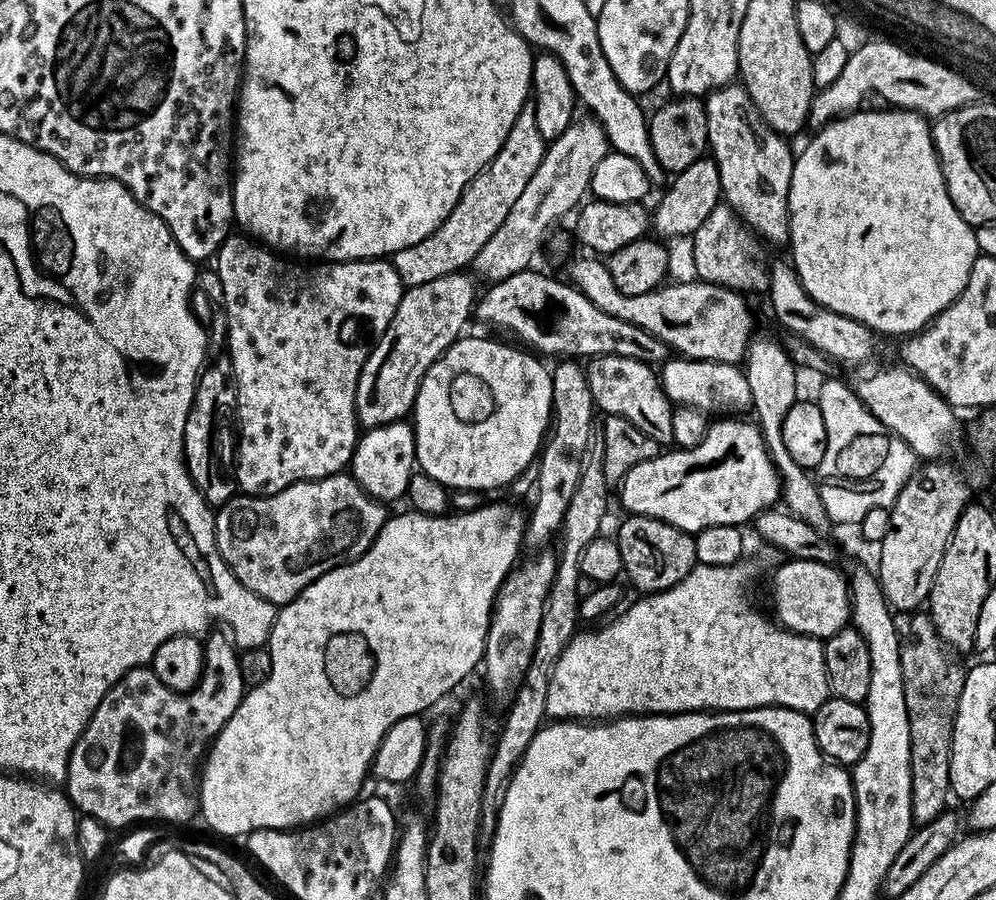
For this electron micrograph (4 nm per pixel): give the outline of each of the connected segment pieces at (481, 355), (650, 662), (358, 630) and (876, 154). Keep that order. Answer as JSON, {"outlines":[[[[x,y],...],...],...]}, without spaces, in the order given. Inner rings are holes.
{"outlines":[[[[458,339],[436,359],[434,366],[430,366],[430,370],[426,370],[426,374],[418,386],[416,407],[410,413],[411,423],[416,430],[416,462],[419,471],[430,474],[430,478],[438,478],[438,482],[442,482],[449,490],[457,488],[485,490],[484,488],[500,488],[503,484],[504,487],[511,485],[517,476],[523,474],[526,466],[537,459],[552,419],[552,373],[547,367],[544,369],[543,362],[545,363],[545,361],[543,359],[537,358],[531,351],[525,350],[523,347],[515,347],[499,344],[496,340]]],[[[747,562],[730,566],[706,566],[697,564],[673,588],[664,592],[641,595],[628,609],[625,607],[617,620],[609,619],[599,626],[592,626],[589,632],[577,631],[572,641],[562,650],[562,658],[554,666],[554,674],[550,678],[550,691],[546,694],[546,710],[553,721],[579,720],[581,722],[604,722],[622,716],[675,716],[677,712],[741,712],[747,708],[789,708],[805,714],[815,714],[830,699],[828,675],[826,674],[826,658],[823,643],[815,636],[803,636],[790,632],[775,619],[763,616],[752,605],[748,597],[748,583],[752,580],[752,568]]],[[[481,503],[480,507],[470,510],[469,512],[453,511],[451,514],[443,516],[427,516],[421,512],[413,512],[405,510],[397,514],[389,515],[385,520],[382,530],[378,534],[378,538],[374,538],[374,542],[366,550],[366,554],[362,554],[357,560],[352,560],[348,564],[338,566],[334,570],[330,570],[326,574],[322,574],[314,582],[310,582],[310,586],[306,586],[302,591],[294,597],[290,603],[283,605],[276,613],[276,621],[272,627],[271,634],[268,635],[267,650],[270,654],[270,674],[266,678],[266,682],[261,684],[253,684],[247,689],[242,698],[242,702],[238,706],[238,710],[234,710],[234,714],[230,714],[230,722],[226,722],[226,726],[222,726],[222,730],[217,734],[215,740],[212,741],[207,753],[206,759],[202,764],[202,771],[198,776],[198,812],[204,820],[217,832],[220,836],[240,836],[247,837],[249,832],[256,832],[260,828],[282,828],[285,830],[296,830],[301,826],[307,826],[313,822],[319,822],[343,809],[345,806],[353,803],[361,795],[360,787],[364,784],[364,779],[369,779],[372,760],[375,758],[379,744],[382,742],[383,736],[399,719],[407,716],[419,716],[426,713],[431,704],[436,704],[443,698],[447,692],[452,692],[472,671],[481,667],[484,658],[484,647],[486,646],[486,638],[488,637],[488,623],[492,620],[492,606],[496,598],[496,591],[502,586],[502,582],[512,571],[517,563],[520,548],[524,544],[524,525],[526,523],[525,509],[515,508],[512,504],[488,504]]],[[[888,106],[883,110],[885,112],[857,110],[849,112],[846,116],[837,116],[823,125],[817,131],[820,133],[801,152],[799,149],[788,199],[790,222],[788,244],[790,249],[792,248],[790,263],[795,268],[806,294],[810,294],[814,302],[862,322],[867,328],[872,329],[873,333],[885,332],[888,336],[907,338],[912,333],[926,328],[939,312],[946,310],[946,306],[950,306],[958,298],[958,294],[970,278],[970,270],[976,261],[978,249],[973,225],[967,224],[958,214],[954,202],[950,202],[950,194],[946,190],[946,182],[940,169],[940,159],[936,156],[936,147],[932,141],[932,124],[911,108]]]]}

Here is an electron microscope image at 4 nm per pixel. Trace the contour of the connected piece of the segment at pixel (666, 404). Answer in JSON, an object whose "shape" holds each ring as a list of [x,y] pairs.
{"shape":[[[602,356],[587,365],[588,381],[592,398],[597,409],[609,416],[624,416],[642,434],[654,438],[661,446],[672,444],[674,422],[672,421],[673,403],[664,392],[657,369],[651,364],[644,364],[634,358],[621,356]]]}

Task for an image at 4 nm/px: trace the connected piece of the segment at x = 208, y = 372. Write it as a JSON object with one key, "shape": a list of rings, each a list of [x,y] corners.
{"shape":[[[220,354],[220,357],[211,364],[212,361],[201,371],[196,382],[194,402],[190,406],[184,431],[184,461],[194,486],[200,491],[205,502],[215,510],[221,508],[234,495],[230,480],[228,485],[227,478],[220,473],[220,464],[216,461],[215,450],[212,449],[212,435],[215,434],[216,423],[220,420],[220,408],[232,410],[236,407],[236,375],[232,359],[227,354]]]}

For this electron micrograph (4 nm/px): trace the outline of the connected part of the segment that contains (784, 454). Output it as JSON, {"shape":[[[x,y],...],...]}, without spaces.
{"shape":[[[764,336],[753,339],[748,345],[748,355],[746,365],[742,374],[748,380],[748,394],[750,397],[750,408],[756,417],[755,423],[758,425],[761,434],[764,436],[764,445],[770,454],[770,458],[776,467],[776,473],[780,475],[780,491],[782,493],[782,504],[793,516],[804,520],[810,526],[821,530],[829,527],[830,521],[826,514],[826,508],[822,506],[820,490],[816,486],[816,481],[810,475],[809,469],[798,466],[794,458],[790,458],[790,450],[786,450],[786,442],[782,442],[782,422],[798,399],[796,393],[796,372],[797,365],[792,363],[792,358],[788,354],[788,349],[783,343]]]}

